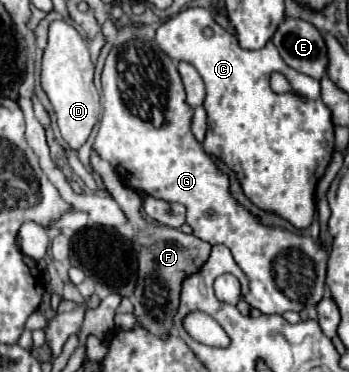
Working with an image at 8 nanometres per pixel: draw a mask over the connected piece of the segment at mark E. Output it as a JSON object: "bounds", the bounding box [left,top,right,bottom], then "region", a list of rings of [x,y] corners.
{"bounds":[273,19,329,81],"region":[[[285,19],[273,35],[281,59],[299,73],[305,73],[317,81],[327,71],[329,57],[323,33],[301,19]]]}

